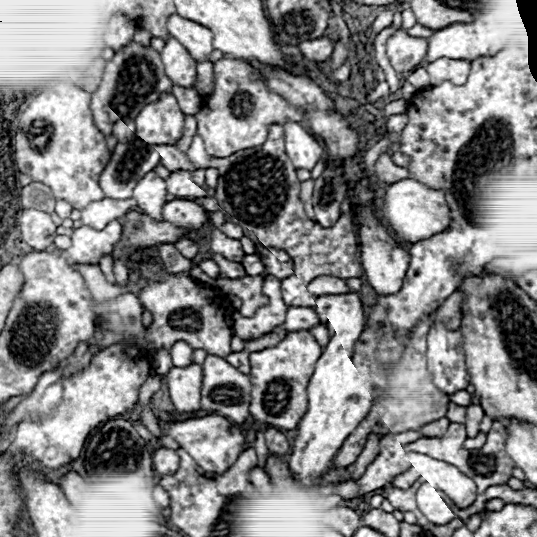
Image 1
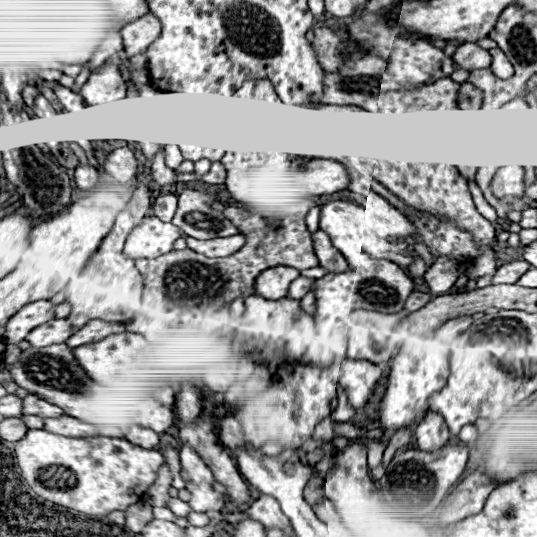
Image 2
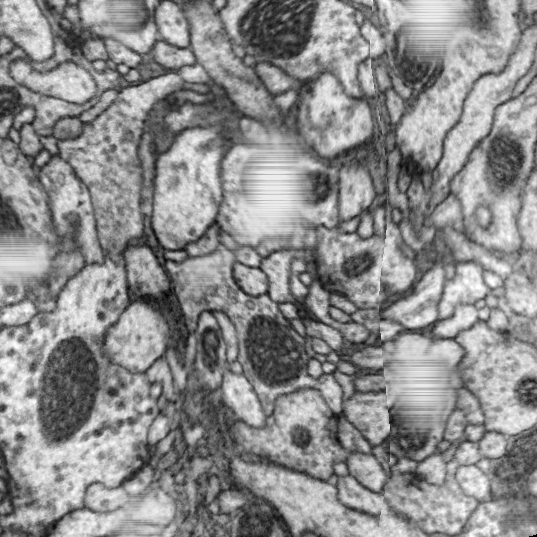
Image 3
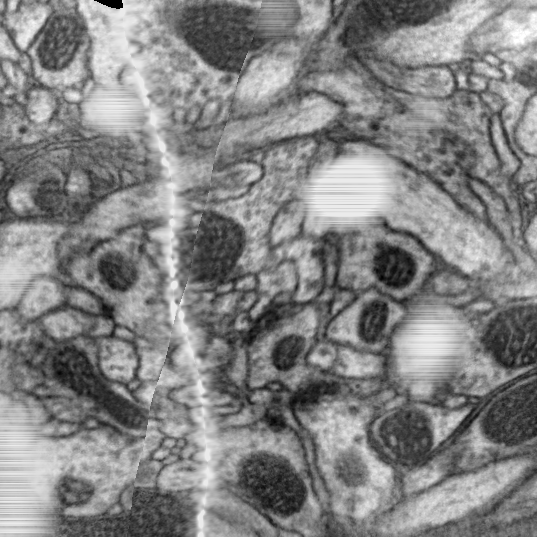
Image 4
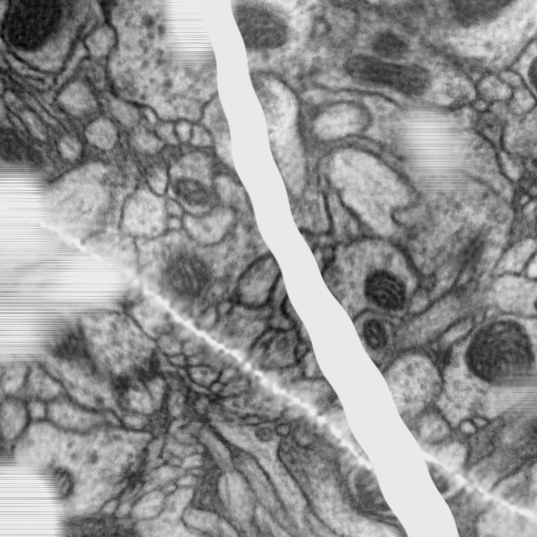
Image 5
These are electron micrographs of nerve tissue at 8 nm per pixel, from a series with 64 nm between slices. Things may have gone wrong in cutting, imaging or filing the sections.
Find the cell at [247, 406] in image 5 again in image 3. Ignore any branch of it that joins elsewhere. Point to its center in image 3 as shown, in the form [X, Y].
[359, 268]

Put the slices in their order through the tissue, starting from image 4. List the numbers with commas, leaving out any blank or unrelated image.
4, 1, 3, 2, 5

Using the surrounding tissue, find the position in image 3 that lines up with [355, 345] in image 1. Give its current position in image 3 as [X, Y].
[156, 198]

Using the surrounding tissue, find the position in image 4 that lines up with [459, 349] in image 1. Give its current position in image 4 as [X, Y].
[413, 65]

